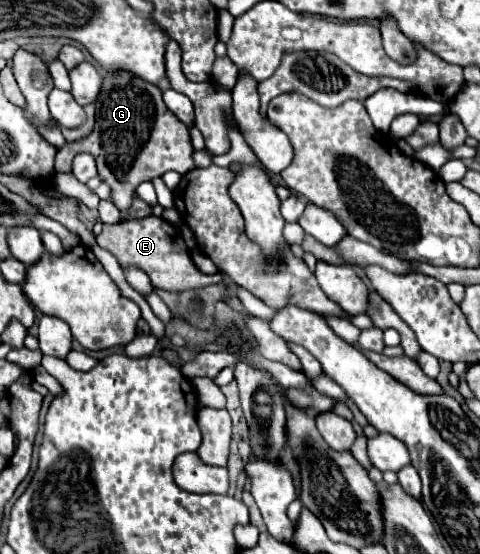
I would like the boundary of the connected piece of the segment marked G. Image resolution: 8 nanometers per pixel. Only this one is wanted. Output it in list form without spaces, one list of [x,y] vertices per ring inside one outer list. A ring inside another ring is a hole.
[[[106,73],[104,75],[104,89],[100,91],[100,101],[96,101],[96,127],[92,135],[88,135],[82,141],[66,143],[64,149],[58,149],[56,155],[56,171],[64,171],[64,159],[74,159],[78,153],[90,153],[96,157],[98,163],[98,175],[104,183],[112,187],[112,201],[120,211],[126,211],[131,205],[136,187],[143,181],[152,181],[154,177],[164,175],[166,171],[178,171],[188,173],[192,171],[194,159],[194,147],[190,141],[188,127],[164,105],[162,91],[156,85],[148,85],[146,81],[140,81],[138,77],[132,77],[130,73]]]

